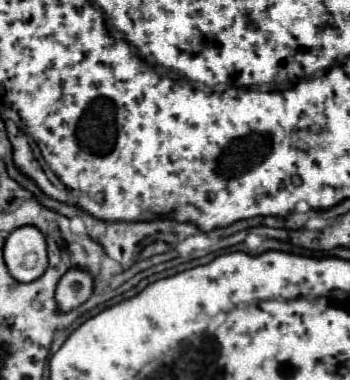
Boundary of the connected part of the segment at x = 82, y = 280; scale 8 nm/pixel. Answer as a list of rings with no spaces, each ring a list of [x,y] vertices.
[[[70,268],[58,282],[56,288],[56,302],[60,310],[68,312],[84,304],[94,292],[92,274],[86,268]]]

